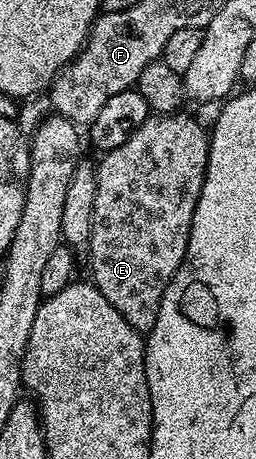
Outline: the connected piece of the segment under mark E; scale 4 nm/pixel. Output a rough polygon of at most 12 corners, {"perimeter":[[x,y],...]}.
{"perimeter":[[158,113],[95,166],[90,281],[142,335],[188,250],[209,134]]}

